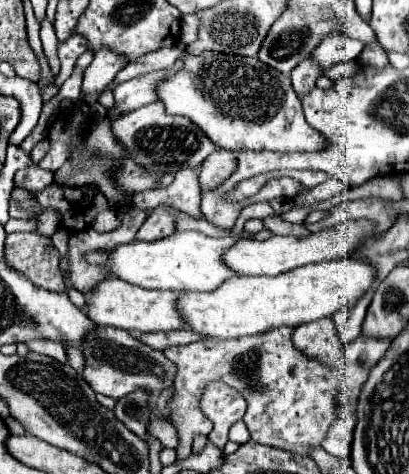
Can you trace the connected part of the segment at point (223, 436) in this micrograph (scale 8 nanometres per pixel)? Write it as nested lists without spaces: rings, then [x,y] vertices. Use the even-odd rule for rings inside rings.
[[[210,382],[202,394],[202,412],[214,422],[214,430],[208,434],[208,438],[218,448],[224,448],[230,426],[242,420],[246,412],[246,400],[234,388],[222,382]]]

